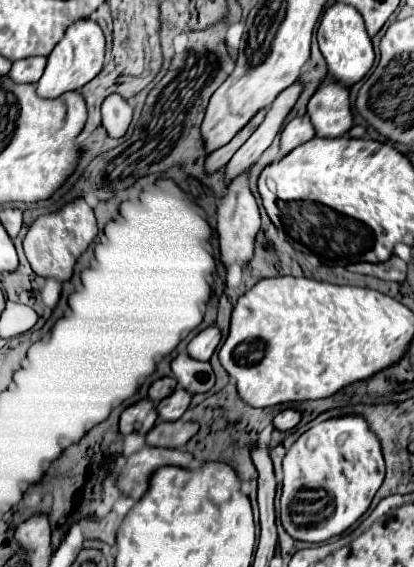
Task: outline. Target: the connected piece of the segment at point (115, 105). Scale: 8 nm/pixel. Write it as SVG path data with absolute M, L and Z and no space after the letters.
M106 95L102 103L102 125L110 137L122 137L132 121L132 107L120 95Z

